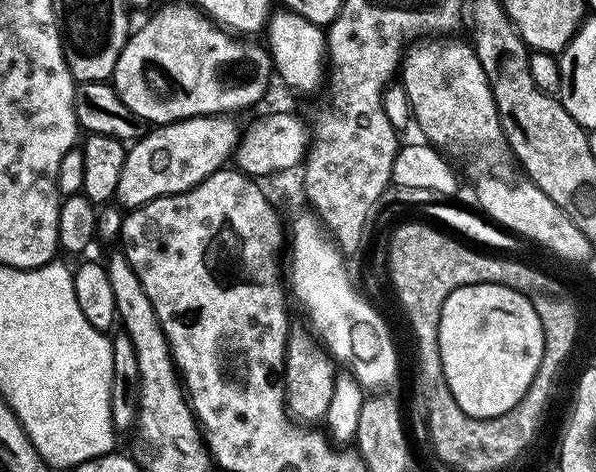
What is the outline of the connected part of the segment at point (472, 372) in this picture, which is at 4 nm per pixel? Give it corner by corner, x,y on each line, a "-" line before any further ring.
468,285
451,291
437,319
437,338
447,385
455,403
472,417
498,417
511,411
537,374
537,312
522,290
502,285

